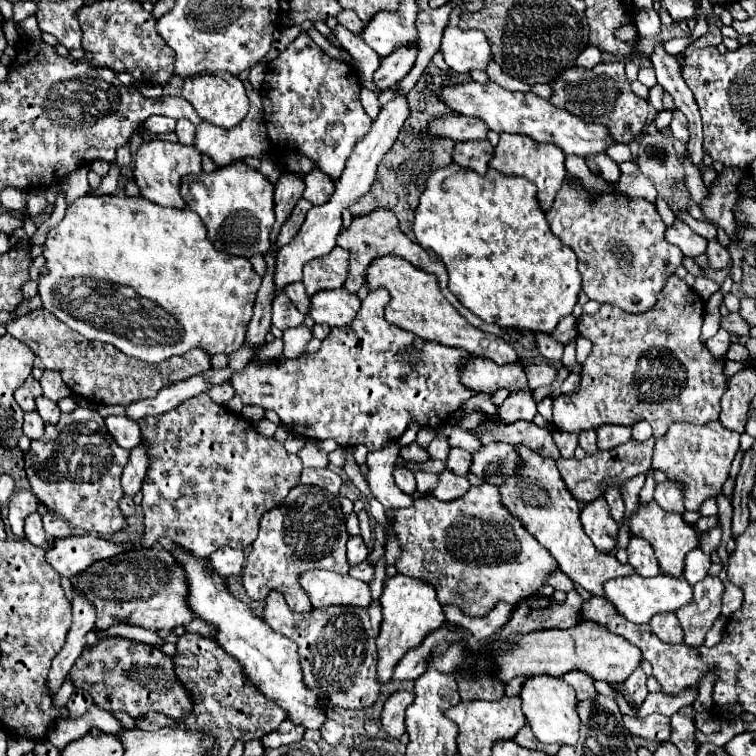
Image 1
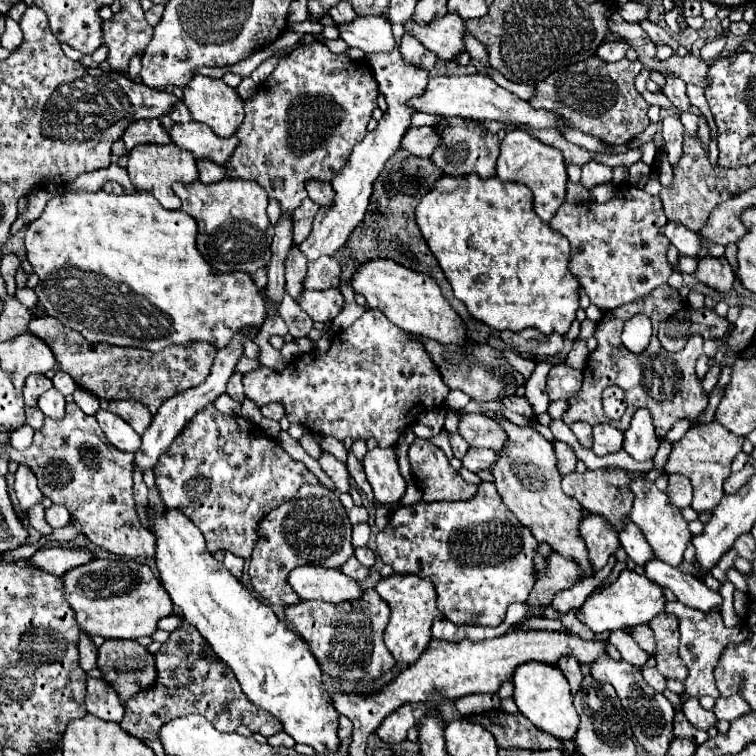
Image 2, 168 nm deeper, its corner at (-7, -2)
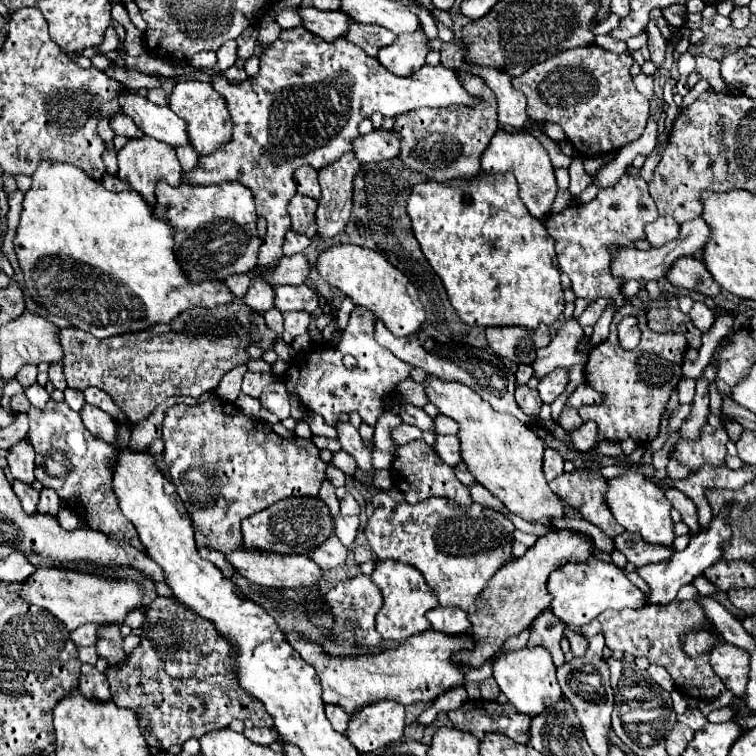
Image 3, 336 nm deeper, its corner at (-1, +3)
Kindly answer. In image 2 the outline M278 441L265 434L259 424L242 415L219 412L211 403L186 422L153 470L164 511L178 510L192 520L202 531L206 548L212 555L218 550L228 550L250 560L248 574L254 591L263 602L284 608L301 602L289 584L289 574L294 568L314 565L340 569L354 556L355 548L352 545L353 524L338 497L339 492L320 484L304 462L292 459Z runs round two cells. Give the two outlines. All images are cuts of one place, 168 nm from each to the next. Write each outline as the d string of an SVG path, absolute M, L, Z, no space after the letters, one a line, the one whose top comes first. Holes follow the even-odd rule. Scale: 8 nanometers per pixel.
M213 403L206 405L203 410L197 412L192 419L186 422L182 431L175 436L170 447L167 448L164 454L162 454L162 457L160 457L160 460L158 460L156 466L153 468L154 474L156 475L155 487L158 489L162 502L164 502L164 511L178 510L182 512L183 516L186 516L186 519L192 520L192 522L196 524L196 527L202 531L202 534L206 539L206 548L210 553L212 553L212 555L218 552L218 550L228 550L229 552L234 553L234 555L240 556L242 559L249 560L252 551L254 550L254 546L258 543L258 526L264 519L264 516L269 514L273 508L277 508L288 500L294 499L294 495L298 493L298 489L301 488L303 484L319 484L318 478L310 472L304 462L292 459L288 455L288 452L280 446L278 441L278 439L265 434L259 424L247 420L247 418L242 417L242 415L226 415L219 412L219 410L214 407Z
M303 484L294 495L294 499L273 508L258 526L258 543L254 546L248 574L254 591L259 594L259 598L265 603L274 607L285 607L300 603L300 596L289 584L289 574L294 568L304 565L314 565L323 568L340 569L344 563L354 556L355 548L352 545L353 524L350 522L348 512L342 506L339 492L329 490L322 484Z

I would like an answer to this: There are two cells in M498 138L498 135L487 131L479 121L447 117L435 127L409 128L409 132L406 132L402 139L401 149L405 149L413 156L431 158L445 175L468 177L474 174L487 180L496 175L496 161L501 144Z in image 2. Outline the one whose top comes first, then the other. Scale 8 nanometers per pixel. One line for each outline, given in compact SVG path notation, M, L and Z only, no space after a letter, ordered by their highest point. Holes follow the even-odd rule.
M447 117L435 125L435 129L442 136L442 144L434 149L429 158L445 175L468 177L474 174L484 180L496 175L496 161L500 154L501 141L498 140L498 135L487 131L481 122L462 117Z
M422 126L422 128L409 128L404 139L402 139L401 149L417 157L428 158L434 153L434 149L442 144L442 136L431 126Z

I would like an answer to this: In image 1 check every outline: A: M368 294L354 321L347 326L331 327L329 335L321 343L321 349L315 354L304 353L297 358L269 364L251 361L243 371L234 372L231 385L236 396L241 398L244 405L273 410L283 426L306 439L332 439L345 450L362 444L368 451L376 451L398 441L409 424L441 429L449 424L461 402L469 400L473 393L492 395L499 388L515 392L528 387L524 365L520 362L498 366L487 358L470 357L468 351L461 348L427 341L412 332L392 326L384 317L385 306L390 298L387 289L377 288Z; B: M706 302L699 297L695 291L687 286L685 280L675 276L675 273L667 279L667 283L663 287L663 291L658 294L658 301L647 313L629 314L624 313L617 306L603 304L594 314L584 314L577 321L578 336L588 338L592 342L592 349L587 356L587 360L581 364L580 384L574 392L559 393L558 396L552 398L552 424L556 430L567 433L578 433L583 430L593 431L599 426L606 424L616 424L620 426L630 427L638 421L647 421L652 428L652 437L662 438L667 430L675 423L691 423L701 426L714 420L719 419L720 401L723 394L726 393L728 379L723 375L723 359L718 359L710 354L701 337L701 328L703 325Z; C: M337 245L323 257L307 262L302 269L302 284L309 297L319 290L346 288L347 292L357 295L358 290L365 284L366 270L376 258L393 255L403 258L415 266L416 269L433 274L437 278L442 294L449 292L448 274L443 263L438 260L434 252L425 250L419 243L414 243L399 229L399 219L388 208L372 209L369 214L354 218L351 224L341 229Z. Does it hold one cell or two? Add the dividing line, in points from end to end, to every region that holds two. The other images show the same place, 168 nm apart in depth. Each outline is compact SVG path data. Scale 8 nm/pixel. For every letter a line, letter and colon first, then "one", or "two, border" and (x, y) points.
A: two, border (469, 356), (458, 368), (458, 379), (474, 392)
B: one
C: two, border (337, 245), (340, 245), (349, 253), (348, 271), (342, 283), (343, 286)

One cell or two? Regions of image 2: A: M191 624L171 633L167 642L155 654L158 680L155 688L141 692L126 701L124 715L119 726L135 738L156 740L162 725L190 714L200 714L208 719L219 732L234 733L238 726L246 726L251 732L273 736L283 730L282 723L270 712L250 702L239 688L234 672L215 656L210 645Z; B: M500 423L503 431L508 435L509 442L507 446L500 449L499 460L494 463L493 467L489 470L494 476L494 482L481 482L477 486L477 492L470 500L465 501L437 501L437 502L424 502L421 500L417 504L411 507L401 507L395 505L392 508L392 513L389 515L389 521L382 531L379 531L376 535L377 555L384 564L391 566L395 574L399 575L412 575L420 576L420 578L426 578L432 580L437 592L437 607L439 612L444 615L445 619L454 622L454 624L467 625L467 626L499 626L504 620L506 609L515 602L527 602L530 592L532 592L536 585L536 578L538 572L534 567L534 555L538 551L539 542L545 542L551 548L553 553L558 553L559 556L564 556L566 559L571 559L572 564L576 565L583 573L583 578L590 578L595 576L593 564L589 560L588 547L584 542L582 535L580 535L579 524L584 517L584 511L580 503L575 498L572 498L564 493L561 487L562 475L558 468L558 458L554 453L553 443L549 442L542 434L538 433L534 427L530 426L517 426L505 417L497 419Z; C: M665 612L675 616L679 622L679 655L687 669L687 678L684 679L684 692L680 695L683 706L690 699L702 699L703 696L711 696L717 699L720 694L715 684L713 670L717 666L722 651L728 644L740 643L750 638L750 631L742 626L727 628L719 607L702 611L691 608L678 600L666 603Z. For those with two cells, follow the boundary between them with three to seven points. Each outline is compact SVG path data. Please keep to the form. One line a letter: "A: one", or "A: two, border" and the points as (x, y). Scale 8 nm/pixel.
A: one
B: two, border (494, 482), (494, 487), (505, 506), (538, 543)
C: one

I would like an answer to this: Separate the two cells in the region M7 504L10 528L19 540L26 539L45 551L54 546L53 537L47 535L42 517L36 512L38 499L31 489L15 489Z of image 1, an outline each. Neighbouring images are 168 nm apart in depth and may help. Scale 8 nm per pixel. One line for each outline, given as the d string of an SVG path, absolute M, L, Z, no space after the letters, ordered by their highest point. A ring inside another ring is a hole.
M15 489L7 504L9 506L8 519L11 526L11 531L19 540L25 539L24 521L29 514L33 513L33 511L37 511L37 497L31 489Z
M36 511L29 514L24 521L25 539L40 549L49 550L54 546L54 539L45 532L42 517Z

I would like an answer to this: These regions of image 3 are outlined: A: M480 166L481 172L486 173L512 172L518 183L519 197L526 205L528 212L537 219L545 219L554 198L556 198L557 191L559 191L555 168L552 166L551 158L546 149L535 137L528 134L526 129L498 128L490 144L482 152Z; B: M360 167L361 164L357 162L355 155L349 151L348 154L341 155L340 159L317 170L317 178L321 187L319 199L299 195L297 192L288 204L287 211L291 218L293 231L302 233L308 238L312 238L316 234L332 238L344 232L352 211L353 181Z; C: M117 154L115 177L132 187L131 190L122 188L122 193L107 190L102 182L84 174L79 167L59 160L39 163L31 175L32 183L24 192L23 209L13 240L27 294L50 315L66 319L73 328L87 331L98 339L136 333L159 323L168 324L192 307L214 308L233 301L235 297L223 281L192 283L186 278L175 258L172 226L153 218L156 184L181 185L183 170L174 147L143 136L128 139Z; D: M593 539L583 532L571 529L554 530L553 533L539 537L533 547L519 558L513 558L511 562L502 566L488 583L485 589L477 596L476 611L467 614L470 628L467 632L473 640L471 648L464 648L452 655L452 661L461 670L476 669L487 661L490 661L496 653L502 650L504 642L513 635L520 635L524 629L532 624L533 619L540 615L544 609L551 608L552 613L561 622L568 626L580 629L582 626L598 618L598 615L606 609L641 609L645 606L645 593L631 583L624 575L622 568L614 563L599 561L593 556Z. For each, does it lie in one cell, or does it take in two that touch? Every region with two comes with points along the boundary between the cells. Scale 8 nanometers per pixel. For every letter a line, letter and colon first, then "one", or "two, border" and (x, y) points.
A: one
B: two, border (318, 200), (314, 213), (317, 233)
C: two, border (131, 190), (133, 189), (153, 207)
D: two, border (592, 556), (579, 562), (565, 562), (547, 576), (545, 587), (551, 597), (550, 607)

